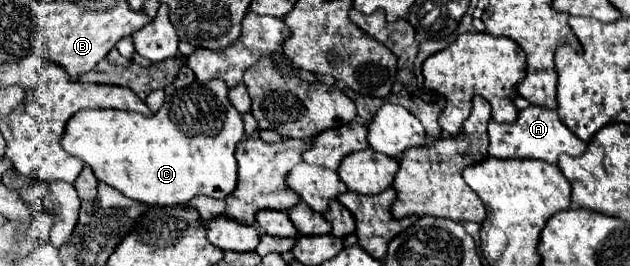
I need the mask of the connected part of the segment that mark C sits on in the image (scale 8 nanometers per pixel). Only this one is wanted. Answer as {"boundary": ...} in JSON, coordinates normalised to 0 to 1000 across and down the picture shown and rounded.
{"boundary":[[[306,305],[271,365],[265,357],[256,410],[240,440],[183,410],[129,410],[106,455],[97,553],[144,620],[157,680],[230,771],[290,771],[313,733],[354,748],[376,695],[373,553],[386,523],[386,440],[363,387],[360,350],[354,305],[329,305],[329,320]]]}

